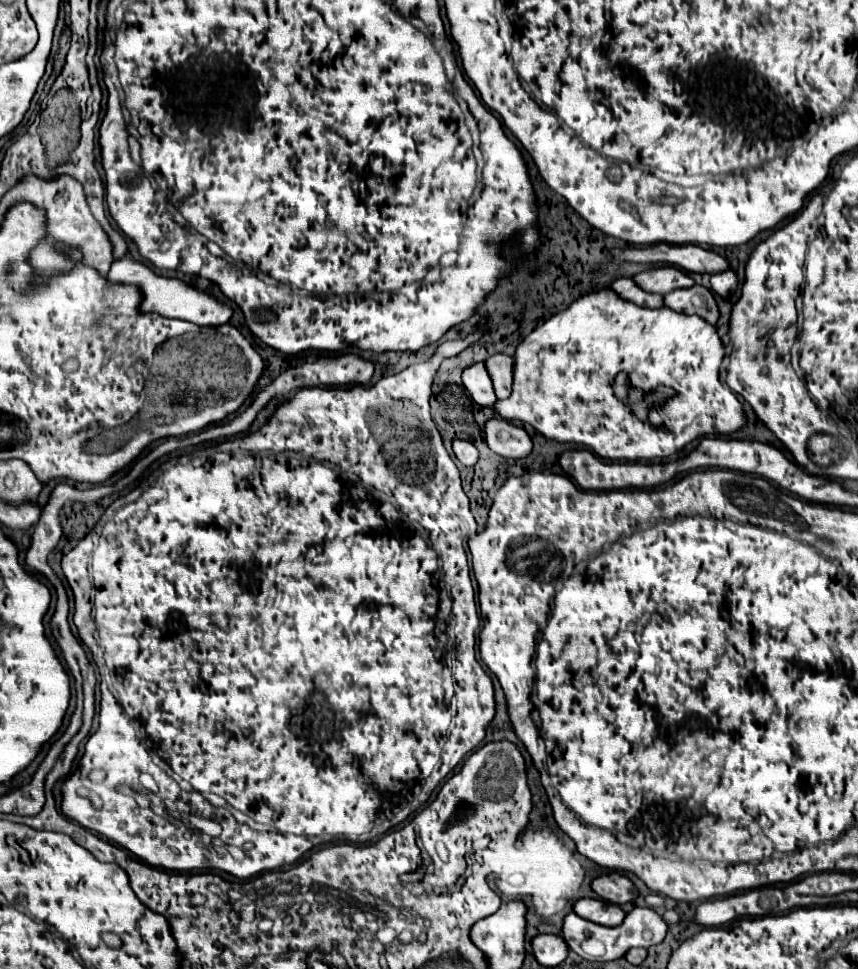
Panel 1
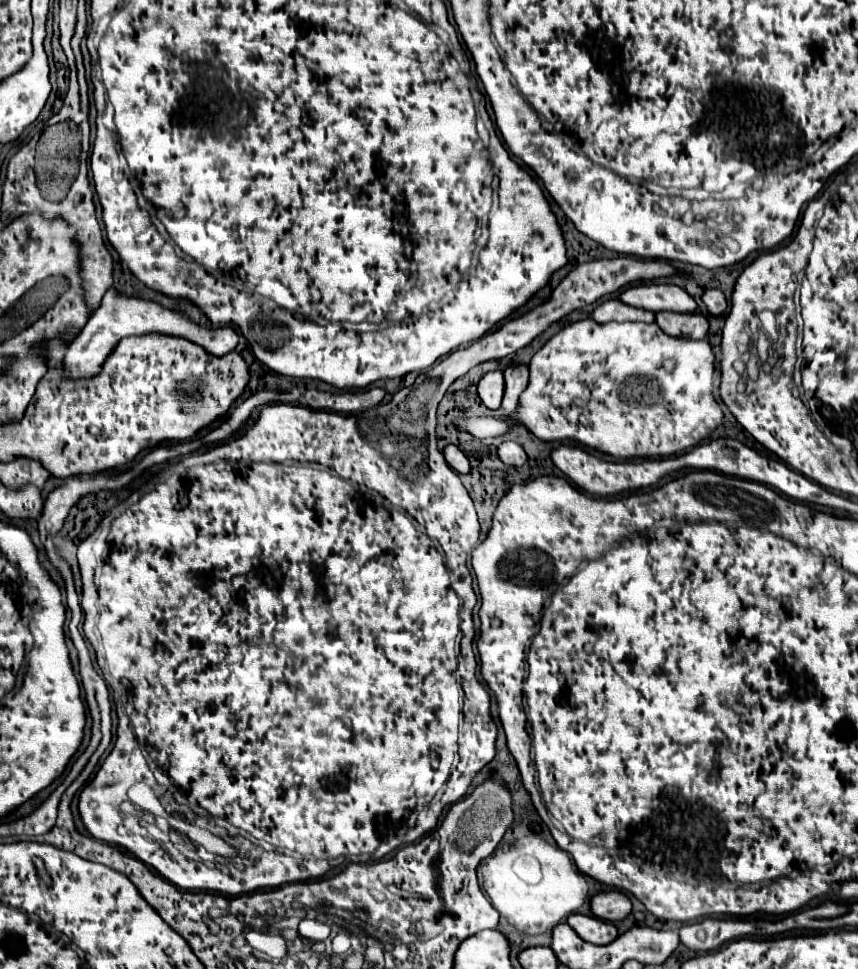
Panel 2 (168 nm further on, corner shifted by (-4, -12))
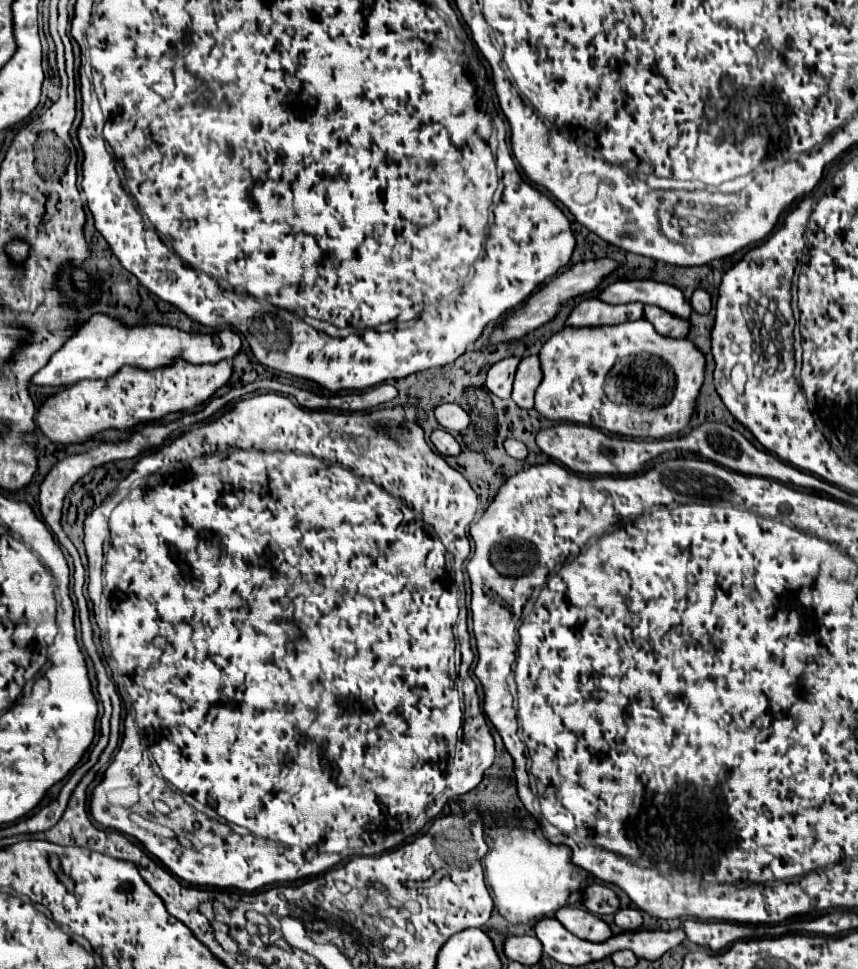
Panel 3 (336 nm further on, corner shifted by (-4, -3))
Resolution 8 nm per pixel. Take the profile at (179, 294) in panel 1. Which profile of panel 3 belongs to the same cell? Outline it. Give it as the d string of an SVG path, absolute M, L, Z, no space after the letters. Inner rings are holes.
M97 313L87 323L83 323L71 339L65 341L65 345L49 359L49 363L33 375L31 383L41 387L67 387L83 379L107 379L115 375L123 365L139 369L159 369L173 365L177 359L195 365L219 363L223 359L233 359L239 351L241 337L231 329L223 329L211 335L191 335L161 325L139 325L127 329L117 319Z

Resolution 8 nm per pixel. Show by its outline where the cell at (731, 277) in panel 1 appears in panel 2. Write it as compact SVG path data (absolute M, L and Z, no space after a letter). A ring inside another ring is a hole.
M707 290L707 292L703 294L703 302L705 302L707 310L709 310L711 314L715 314L715 316L723 314L725 308L727 308L727 300L725 300L725 294L723 294L721 290Z

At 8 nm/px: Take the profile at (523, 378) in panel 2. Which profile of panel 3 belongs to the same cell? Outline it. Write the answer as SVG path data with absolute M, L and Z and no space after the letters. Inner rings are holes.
M531 355L531 357L521 359L517 375L515 375L511 399L521 409L533 409L533 395L535 395L535 389L539 387L539 383L541 383L541 379L543 379L543 371L541 371L539 357Z

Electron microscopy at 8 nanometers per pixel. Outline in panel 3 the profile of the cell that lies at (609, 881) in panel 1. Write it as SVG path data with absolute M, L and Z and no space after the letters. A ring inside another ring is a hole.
M595 883L583 891L583 905L593 915L613 915L619 909L619 899L607 885Z

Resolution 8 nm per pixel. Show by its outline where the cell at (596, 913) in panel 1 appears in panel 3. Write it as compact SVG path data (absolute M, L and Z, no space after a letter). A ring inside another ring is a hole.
M561 907L561 911L557 911L555 917L563 927L567 927L567 931L577 935L579 939L585 939L585 941L607 941L611 937L609 925L605 921L601 921L599 917L591 915L585 909Z

